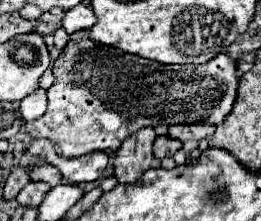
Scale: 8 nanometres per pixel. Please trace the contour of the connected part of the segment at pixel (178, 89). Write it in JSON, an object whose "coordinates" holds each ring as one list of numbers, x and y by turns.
{"coordinates":[[87,29,69,35,69,43,53,63,53,75,55,83,47,91,49,93,47,111,39,119,27,121,23,129,33,139,49,139,61,157,81,157,91,151,117,151,123,139,141,127,199,123,199,121,219,125,231,111,239,81,235,61,225,53,203,65,163,65,91,41]]}

